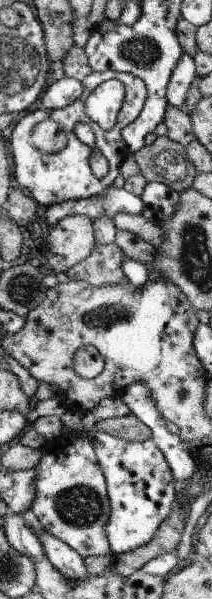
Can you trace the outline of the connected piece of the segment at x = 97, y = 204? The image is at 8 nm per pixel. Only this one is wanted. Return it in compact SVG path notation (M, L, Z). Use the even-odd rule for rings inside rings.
M111 185L102 194L90 199L62 202L50 207L42 208L41 215L48 222L49 230L63 217L71 215L85 215L92 221L102 215L114 218L116 214L129 213L133 216L143 214L145 210L141 196L127 192L124 188L116 189Z

